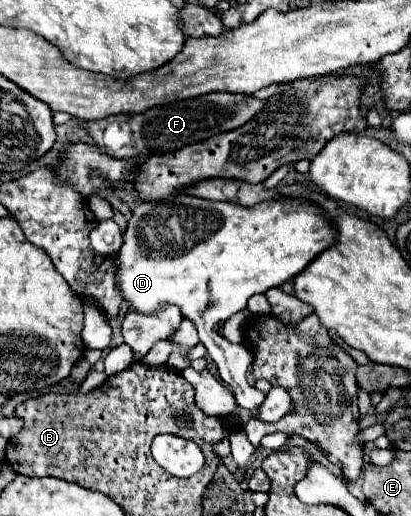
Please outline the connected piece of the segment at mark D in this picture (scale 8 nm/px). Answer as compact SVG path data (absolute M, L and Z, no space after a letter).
M179 194L171 200L141 202L133 210L129 228L123 234L123 246L117 252L117 288L121 290L121 296L139 312L157 312L171 304L179 306L183 316L195 324L201 344L207 348L219 370L219 378L229 384L237 404L255 416L265 400L265 394L255 386L249 386L245 378L245 372L253 362L253 354L247 354L245 346L231 344L221 338L217 332L213 332L213 326L245 310L247 300L253 294L265 294L269 288L277 288L301 274L321 252L331 248L335 242L337 228L331 218L313 200L305 198L281 196L277 200L255 204L253 208L201 200L189 194Z

